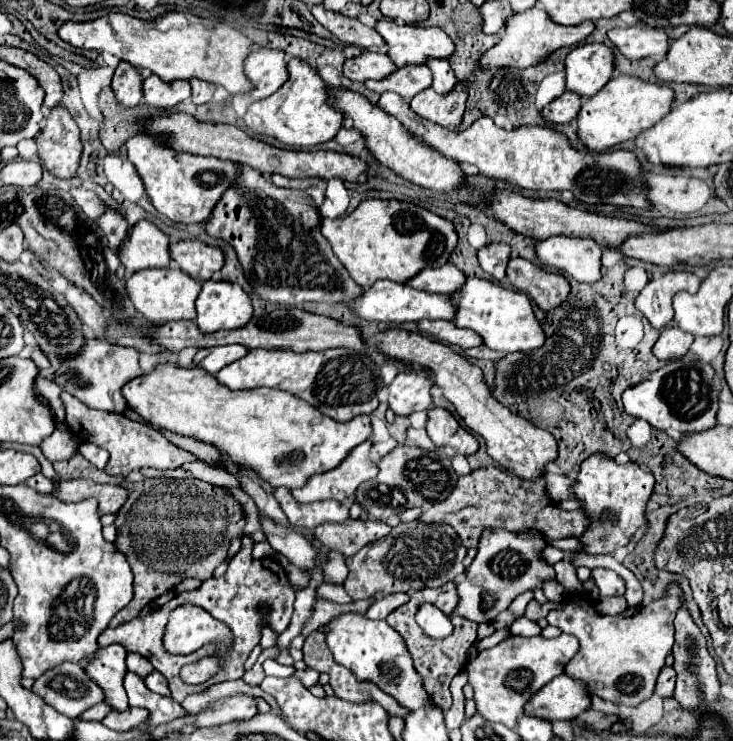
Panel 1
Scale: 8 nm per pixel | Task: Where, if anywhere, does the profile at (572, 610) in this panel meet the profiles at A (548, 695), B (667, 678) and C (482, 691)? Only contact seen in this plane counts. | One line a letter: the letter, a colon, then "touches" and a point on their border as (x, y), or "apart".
A: touches (577, 680)
B: touches (656, 679)
C: touches (578, 647)

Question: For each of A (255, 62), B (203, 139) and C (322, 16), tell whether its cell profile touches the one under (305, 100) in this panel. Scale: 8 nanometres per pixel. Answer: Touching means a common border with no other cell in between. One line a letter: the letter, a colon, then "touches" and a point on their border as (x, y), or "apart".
A: touches (280, 85)
B: touches (302, 148)
C: apart

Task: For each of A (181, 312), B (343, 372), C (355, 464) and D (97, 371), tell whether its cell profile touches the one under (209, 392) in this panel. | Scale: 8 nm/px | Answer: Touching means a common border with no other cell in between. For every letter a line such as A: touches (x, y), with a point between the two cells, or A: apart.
A: apart
B: touches (293, 395)
C: touches (331, 468)
D: touches (124, 384)

